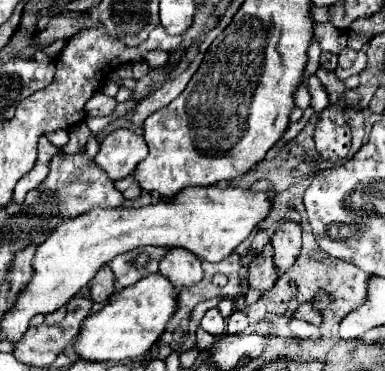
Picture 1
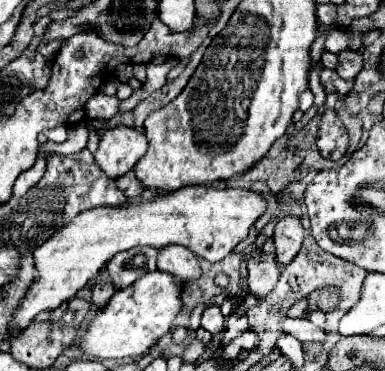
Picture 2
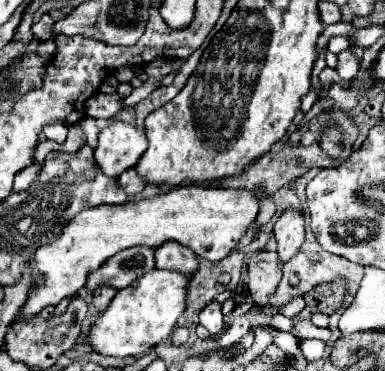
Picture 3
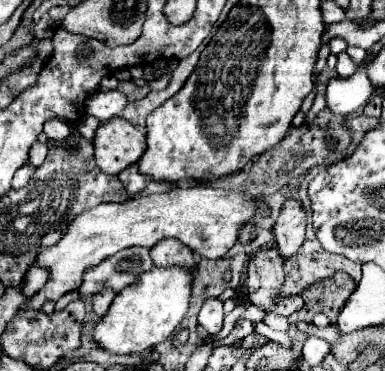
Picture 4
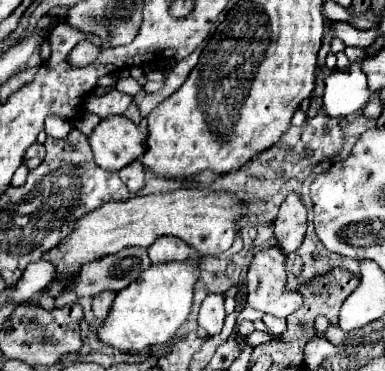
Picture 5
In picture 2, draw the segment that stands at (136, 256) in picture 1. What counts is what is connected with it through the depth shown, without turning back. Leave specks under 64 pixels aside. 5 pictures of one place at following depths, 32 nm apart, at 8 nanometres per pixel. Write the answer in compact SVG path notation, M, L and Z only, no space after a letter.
M132 248L128 252L116 254L104 270L112 276L116 288L126 288L142 278L146 272L154 272L156 258L158 248Z

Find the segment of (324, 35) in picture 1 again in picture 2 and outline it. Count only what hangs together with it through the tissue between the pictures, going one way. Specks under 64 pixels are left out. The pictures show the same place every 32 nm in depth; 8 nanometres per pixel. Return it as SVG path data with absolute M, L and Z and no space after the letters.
M332 31L325 42L325 49L333 54L339 54L348 48L349 37L346 32Z

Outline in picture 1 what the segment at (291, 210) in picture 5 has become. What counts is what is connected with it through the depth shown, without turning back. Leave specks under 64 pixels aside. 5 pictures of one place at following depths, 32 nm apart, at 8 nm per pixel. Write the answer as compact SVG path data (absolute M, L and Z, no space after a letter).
M282 222L276 234L272 236L274 246L274 266L278 276L288 272L296 262L302 248L302 228L296 222Z

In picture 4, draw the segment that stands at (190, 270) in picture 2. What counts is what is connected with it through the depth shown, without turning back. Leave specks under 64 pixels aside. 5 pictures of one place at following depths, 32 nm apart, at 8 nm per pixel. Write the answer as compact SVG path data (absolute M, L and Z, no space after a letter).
M162 240L150 252L156 266L180 266L194 270L198 264L194 252L188 246L180 244L180 240Z

